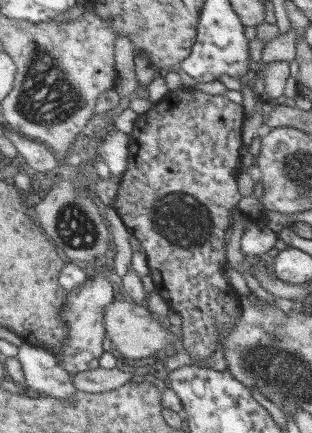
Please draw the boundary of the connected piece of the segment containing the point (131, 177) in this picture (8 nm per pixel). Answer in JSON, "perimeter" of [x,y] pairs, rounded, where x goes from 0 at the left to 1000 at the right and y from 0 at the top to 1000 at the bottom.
{"perimeter":[[[612,201],[548,208],[529,229],[490,240],[471,263],[442,268],[413,342],[413,388],[391,409],[381,448],[362,478],[465,577],[497,672],[583,732],[580,801],[609,818],[615,838],[654,838],[676,818],[702,813],[721,764],[747,760],[772,723],[772,688],[715,637],[728,573],[721,545],[740,490],[772,467],[756,411],[779,363],[779,282],[788,279],[776,240],[734,231],[721,217],[676,219]]]}

